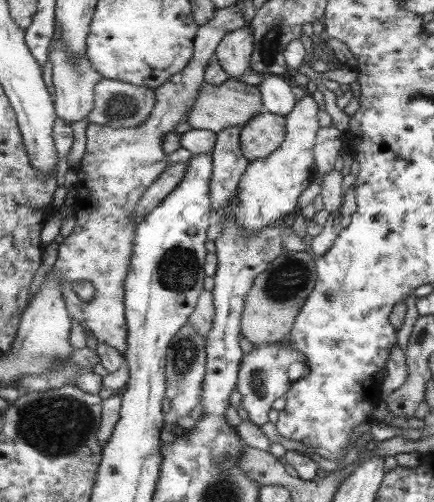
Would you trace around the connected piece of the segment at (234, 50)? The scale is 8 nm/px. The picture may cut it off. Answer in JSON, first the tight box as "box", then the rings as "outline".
{"box":[213,25,255,80],"outline":[[[245,25],[223,36],[213,58],[229,78],[237,80],[250,67],[250,55],[255,50],[253,47],[251,30]]]}

